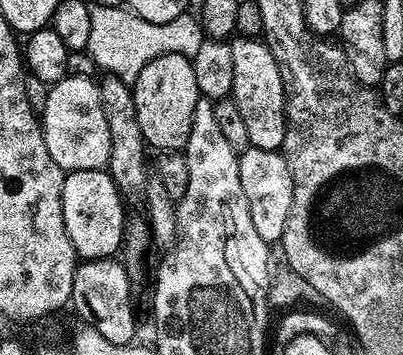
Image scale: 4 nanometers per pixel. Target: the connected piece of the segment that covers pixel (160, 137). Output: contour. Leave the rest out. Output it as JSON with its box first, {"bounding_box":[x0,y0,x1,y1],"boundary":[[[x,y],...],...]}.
{"bounding_box":[132,53,199,152],"boundary":[[[167,53],[155,57],[132,84],[135,101],[135,117],[139,117],[139,129],[154,152],[184,151],[191,133],[191,121],[195,117],[195,105],[199,92],[195,85],[193,60],[179,53]]]}

